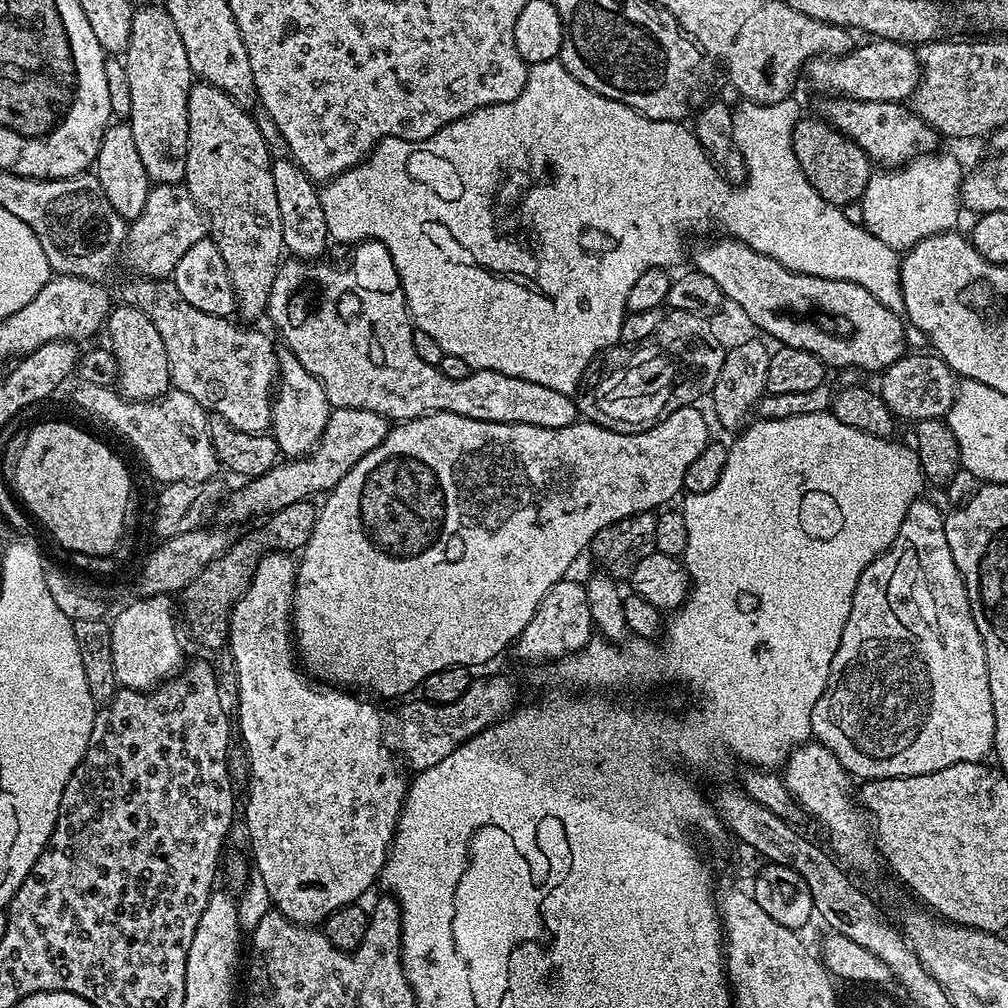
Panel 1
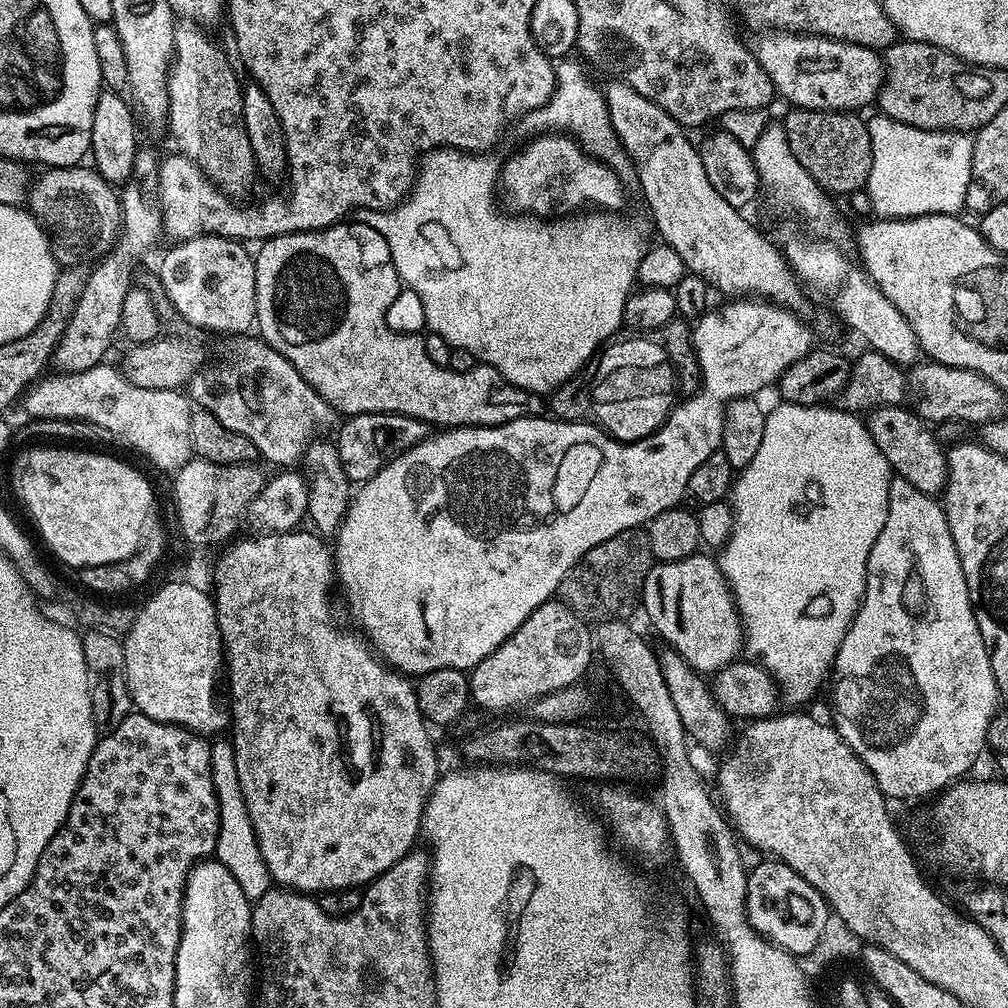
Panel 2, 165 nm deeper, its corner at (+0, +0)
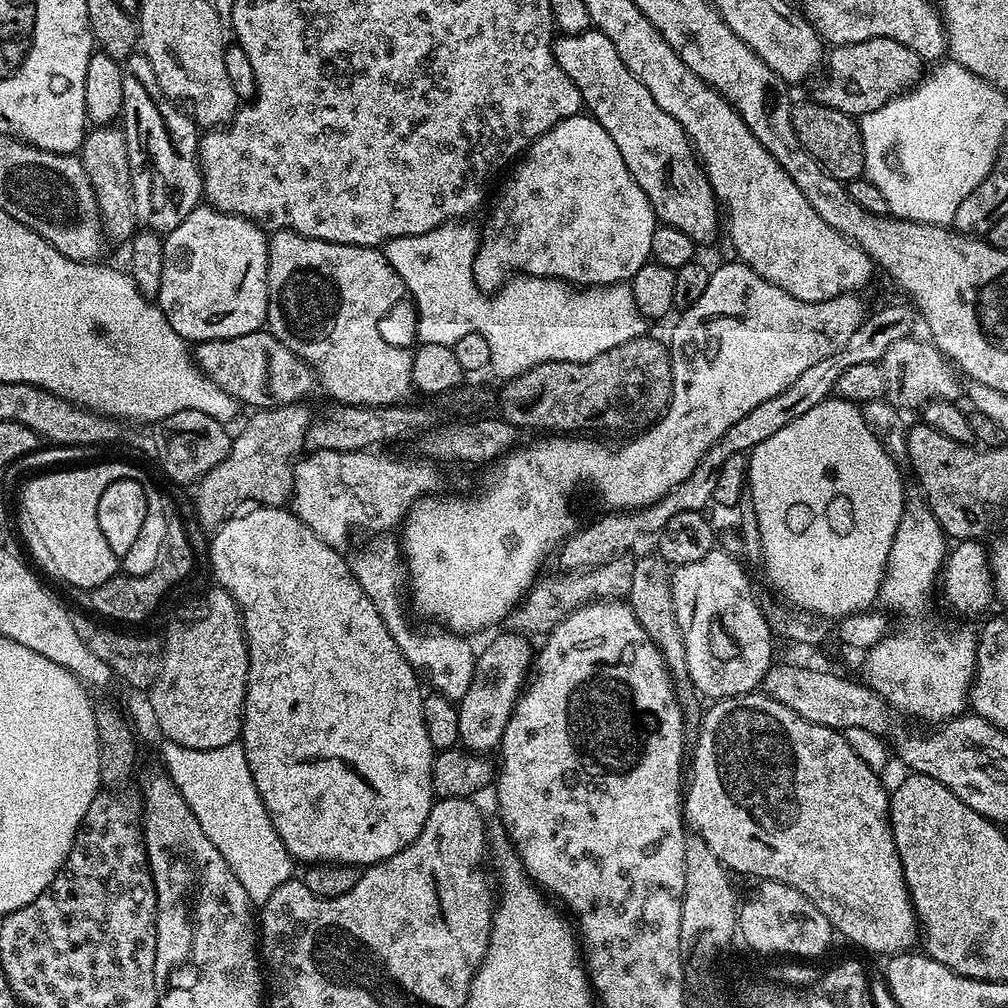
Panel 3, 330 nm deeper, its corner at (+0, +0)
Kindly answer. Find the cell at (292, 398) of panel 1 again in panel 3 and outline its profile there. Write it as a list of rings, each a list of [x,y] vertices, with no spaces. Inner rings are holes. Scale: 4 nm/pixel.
[[[360,548],[356,552],[356,557],[351,557],[350,567],[352,576],[362,586],[366,598],[374,602],[374,610],[378,610],[398,650],[402,650],[402,654],[417,673],[423,674],[426,680],[428,675],[429,682],[436,687],[433,689],[447,700],[458,702],[463,698],[466,690],[470,690],[470,682],[474,678],[477,653],[472,652],[463,635],[450,632],[443,626],[437,627],[437,632],[423,632],[408,621],[408,616],[404,613],[404,592],[406,596],[409,583],[408,575],[402,567],[401,549]]]

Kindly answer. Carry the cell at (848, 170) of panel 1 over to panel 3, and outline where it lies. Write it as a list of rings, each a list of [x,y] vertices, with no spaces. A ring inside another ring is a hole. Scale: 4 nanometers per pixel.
[[[808,98],[801,104],[793,103],[792,125],[794,134],[798,134],[798,142],[802,142],[804,149],[818,162],[818,166],[822,166],[826,174],[841,182],[858,180],[865,175],[864,143],[857,117],[848,116],[842,110],[834,110]]]

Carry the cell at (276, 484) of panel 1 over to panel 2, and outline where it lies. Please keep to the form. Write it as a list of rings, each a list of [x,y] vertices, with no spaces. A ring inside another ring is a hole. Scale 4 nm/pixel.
[[[363,412],[357,416],[347,417],[339,425],[339,432],[340,437],[335,437],[334,443],[342,466],[349,480],[363,482],[376,476],[378,470],[382,470],[396,456],[427,440],[430,428],[423,420],[403,416],[397,412]]]

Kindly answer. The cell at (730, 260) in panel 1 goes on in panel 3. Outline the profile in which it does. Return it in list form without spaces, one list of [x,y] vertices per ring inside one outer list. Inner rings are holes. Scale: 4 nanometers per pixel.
[[[589,30],[577,36],[561,35],[554,51],[558,66],[578,86],[583,107],[614,138],[622,162],[626,162],[634,182],[642,186],[657,221],[682,230],[697,246],[710,243],[716,236],[718,201],[684,127],[654,102],[637,76],[630,74],[606,34]]]

